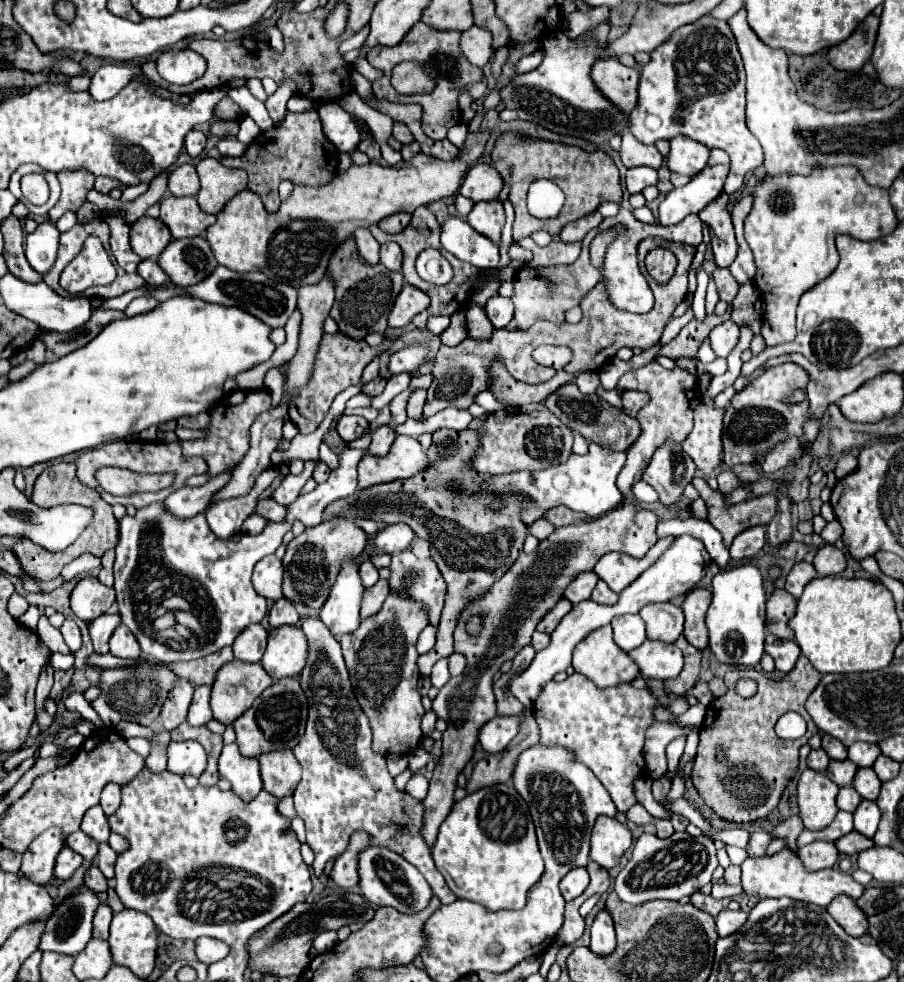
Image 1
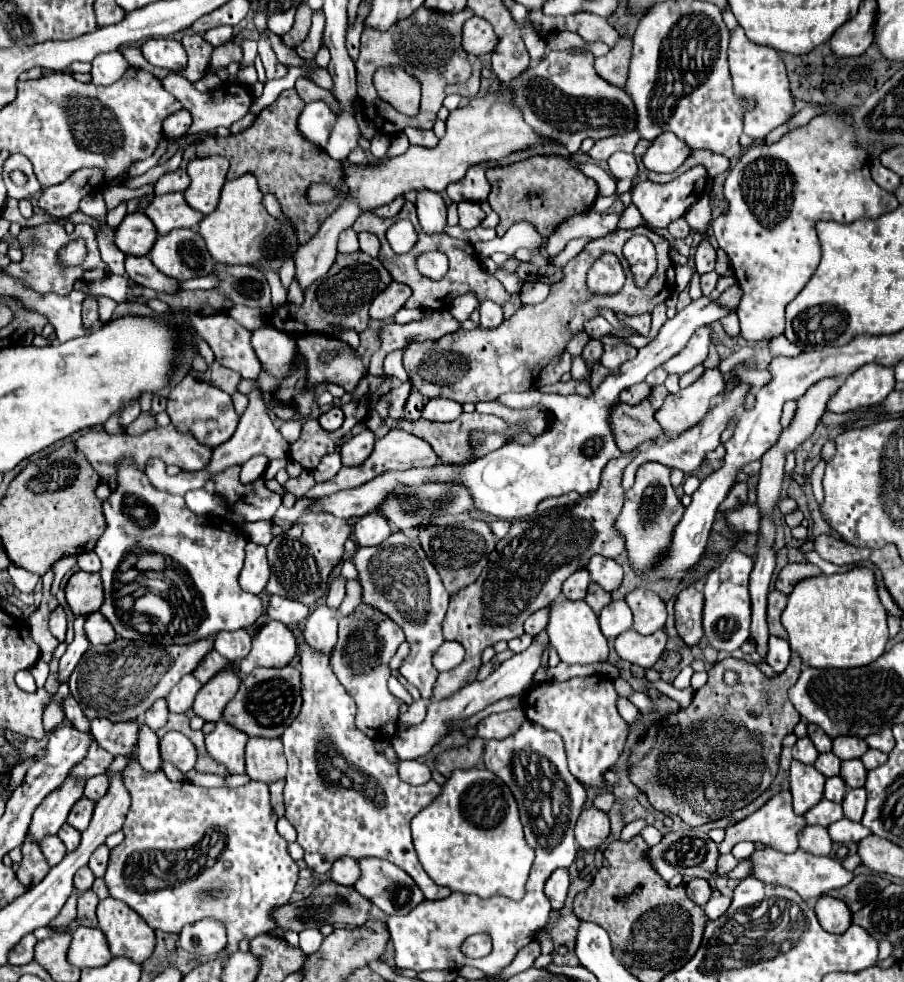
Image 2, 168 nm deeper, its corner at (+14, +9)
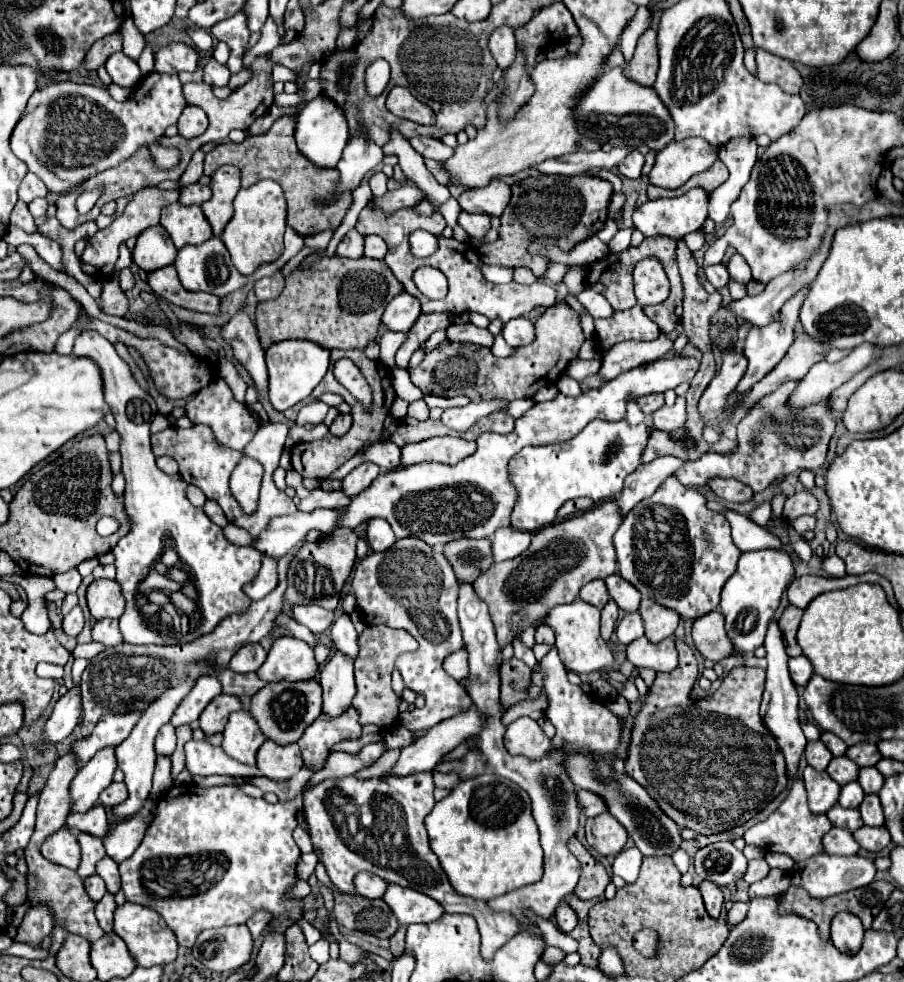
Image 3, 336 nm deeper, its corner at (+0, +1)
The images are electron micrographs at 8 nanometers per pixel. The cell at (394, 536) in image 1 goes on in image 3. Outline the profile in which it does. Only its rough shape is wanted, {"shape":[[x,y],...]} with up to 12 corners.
{"shape":[[370,520],[366,534],[374,552],[384,552],[396,542],[390,524]]}

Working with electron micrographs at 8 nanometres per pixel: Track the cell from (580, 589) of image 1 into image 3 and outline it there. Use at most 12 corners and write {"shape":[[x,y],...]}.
{"shape":[[604,580],[582,586],[580,598],[596,608],[610,600]]}

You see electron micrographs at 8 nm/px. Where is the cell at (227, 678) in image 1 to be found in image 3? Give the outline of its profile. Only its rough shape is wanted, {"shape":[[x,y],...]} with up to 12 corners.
{"shape":[[228,694],[216,696],[200,716],[206,736],[222,732],[242,702]]}

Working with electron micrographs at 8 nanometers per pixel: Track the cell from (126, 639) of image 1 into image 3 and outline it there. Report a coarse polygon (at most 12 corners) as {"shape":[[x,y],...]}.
{"shape":[[98,620],[94,642],[108,648],[122,644],[118,620]]}

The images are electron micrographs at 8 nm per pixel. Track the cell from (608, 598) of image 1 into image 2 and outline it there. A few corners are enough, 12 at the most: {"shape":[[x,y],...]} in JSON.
{"shape":[[592,582],[584,600],[600,614],[610,604],[610,592]]}

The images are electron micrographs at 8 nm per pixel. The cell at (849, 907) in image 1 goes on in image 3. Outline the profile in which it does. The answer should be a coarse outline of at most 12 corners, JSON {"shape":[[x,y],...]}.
{"shape":[[850,912],[832,918],[832,942],[840,952],[862,946],[864,926]]}

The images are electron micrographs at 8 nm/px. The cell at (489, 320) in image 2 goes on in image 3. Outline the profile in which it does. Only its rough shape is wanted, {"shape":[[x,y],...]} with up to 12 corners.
{"shape":[[526,318],[504,324],[502,336],[510,346],[534,338],[534,324]]}

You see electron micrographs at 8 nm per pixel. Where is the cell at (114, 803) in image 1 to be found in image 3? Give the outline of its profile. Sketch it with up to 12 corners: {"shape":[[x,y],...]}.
{"shape":[[112,782],[102,794],[100,804],[116,806],[128,798],[126,784]]}

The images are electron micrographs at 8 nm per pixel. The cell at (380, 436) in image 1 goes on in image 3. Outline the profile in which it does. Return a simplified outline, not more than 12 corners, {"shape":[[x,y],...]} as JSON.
{"shape":[[362,462],[342,482],[350,496],[366,490],[380,474],[374,462]]}

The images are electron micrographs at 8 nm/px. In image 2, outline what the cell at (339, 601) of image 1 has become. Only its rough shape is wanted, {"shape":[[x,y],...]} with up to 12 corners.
{"shape":[[316,606],[304,640],[314,652],[332,654],[340,612]]}

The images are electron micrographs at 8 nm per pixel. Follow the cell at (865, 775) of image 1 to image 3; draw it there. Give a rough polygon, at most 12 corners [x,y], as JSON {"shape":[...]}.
{"shape":[[860,768],[858,784],[876,794],[884,776],[876,768]]}

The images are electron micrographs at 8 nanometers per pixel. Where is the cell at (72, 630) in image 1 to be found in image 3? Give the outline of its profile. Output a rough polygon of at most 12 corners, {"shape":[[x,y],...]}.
{"shape":[[80,606],[64,616],[62,628],[76,638],[84,628]]}

